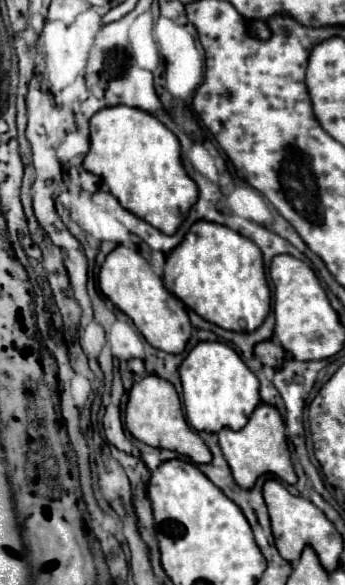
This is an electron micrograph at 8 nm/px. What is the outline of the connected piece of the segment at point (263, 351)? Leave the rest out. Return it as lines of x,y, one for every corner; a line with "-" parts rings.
265,340
265,342
259,342
255,346
255,356
259,356
259,360
267,366
273,366
273,368
281,368
283,366
283,356
285,356
285,350
271,342
271,340

